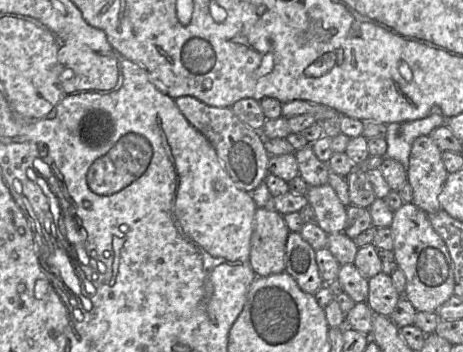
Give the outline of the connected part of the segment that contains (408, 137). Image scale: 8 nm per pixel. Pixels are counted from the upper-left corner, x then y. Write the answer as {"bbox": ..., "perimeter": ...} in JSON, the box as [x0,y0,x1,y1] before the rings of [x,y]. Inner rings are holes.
{"bbox":[386,114,447,171],"perimeter":[[[431,114],[422,119],[387,124],[386,157],[400,162],[407,171],[414,140],[429,136],[434,129],[446,125],[447,119],[441,114]]]}

